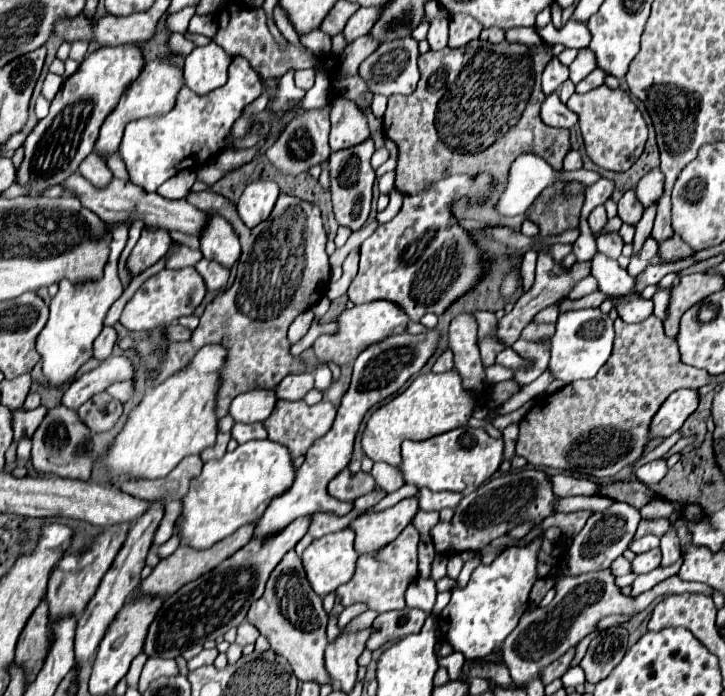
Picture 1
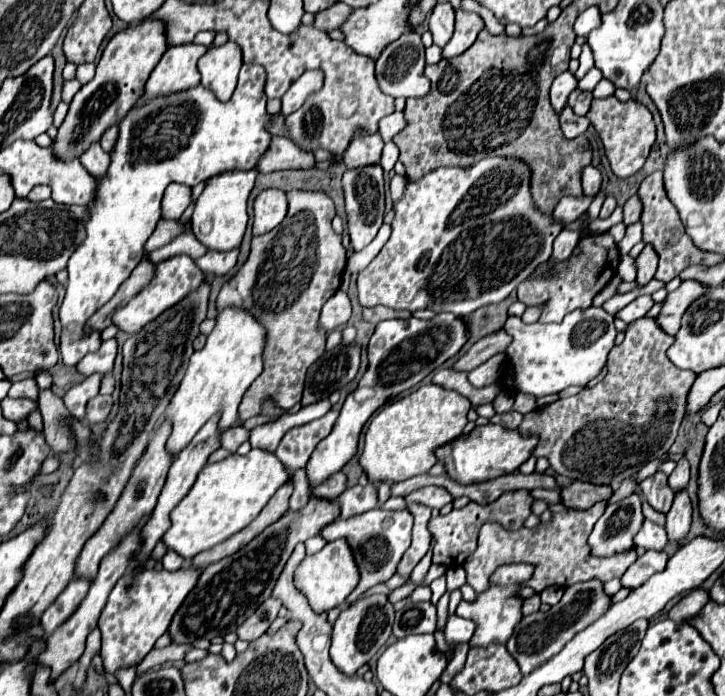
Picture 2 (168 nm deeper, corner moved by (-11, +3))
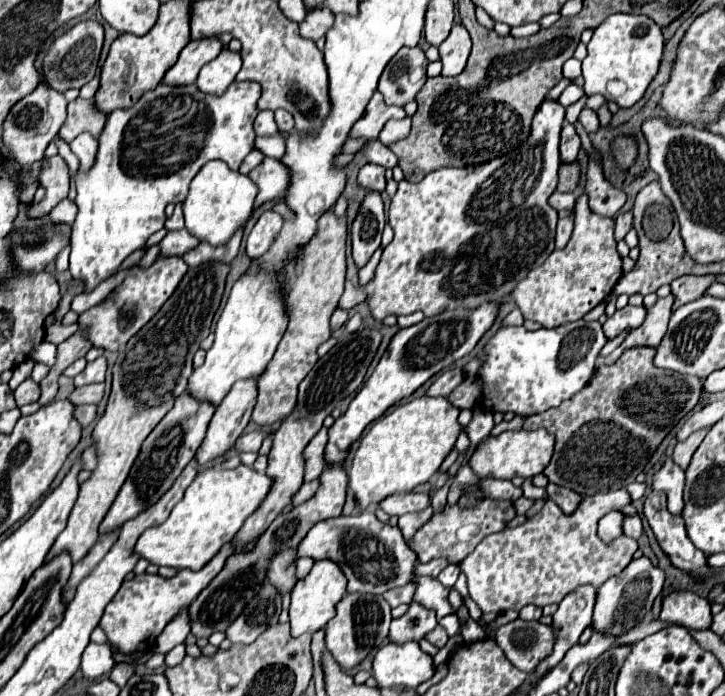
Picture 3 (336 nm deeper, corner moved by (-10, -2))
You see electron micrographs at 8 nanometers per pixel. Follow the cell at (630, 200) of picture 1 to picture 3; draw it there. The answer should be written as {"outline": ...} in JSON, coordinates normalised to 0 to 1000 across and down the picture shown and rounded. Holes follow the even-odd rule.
{"outline":[[[861,305],[850,310],[850,345],[858,345],[863,339],[863,333],[872,328],[872,305]]]}

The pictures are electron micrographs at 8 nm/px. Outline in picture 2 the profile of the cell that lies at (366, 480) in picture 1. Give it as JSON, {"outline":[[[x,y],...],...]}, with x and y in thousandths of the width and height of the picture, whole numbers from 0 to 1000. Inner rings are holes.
{"outline":[[[462,680],[462,682],[457,682],[448,694],[443,694],[437,703],[434,703],[434,711],[437,714],[465,714],[465,711],[470,711],[473,705],[476,705],[476,700],[479,700],[479,685],[476,685],[476,680]]]}

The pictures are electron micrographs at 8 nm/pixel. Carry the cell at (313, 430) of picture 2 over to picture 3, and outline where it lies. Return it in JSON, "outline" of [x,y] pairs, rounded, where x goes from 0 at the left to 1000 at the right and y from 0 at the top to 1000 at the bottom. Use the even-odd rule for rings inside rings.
{"outline":[[[444,615],[433,626],[433,632],[422,641],[422,647],[419,647],[419,658],[422,658],[422,684],[419,684],[419,693],[436,690],[444,681],[444,675],[447,675],[447,644],[450,644],[450,635],[452,635],[450,615]]]}

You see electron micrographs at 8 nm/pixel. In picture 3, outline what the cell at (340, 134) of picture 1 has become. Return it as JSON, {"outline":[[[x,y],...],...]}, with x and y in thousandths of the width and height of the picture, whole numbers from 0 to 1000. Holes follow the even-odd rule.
{"outline":[[[505,236],[497,250],[494,250],[494,261],[497,267],[502,267],[505,273],[530,273],[532,267],[532,256],[530,256],[530,241],[519,239],[519,236]]]}

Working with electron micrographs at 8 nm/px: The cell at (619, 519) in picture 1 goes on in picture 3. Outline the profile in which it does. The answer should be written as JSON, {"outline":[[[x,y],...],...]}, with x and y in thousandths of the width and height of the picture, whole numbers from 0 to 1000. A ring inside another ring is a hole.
{"outline":[[[839,736],[825,750],[825,770],[830,770],[833,779],[841,779],[841,776],[858,770],[858,747],[861,747],[861,739]]]}

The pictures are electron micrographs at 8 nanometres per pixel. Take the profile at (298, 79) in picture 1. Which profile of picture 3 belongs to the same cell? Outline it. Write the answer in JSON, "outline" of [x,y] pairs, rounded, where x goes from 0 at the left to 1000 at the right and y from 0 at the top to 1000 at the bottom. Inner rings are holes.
{"outline":[[[381,158],[381,178],[386,190],[403,190],[406,187],[406,172],[394,158]]]}

